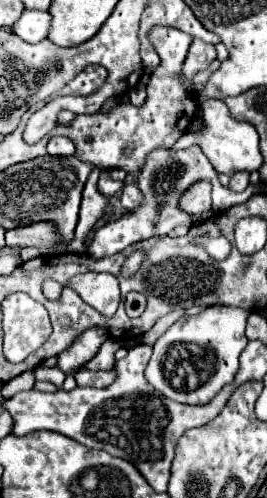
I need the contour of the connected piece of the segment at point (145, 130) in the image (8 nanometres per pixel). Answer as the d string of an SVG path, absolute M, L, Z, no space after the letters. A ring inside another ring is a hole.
M153 28L149 34L161 64L151 74L147 84L147 100L143 106L117 106L109 114L97 112L93 116L77 116L73 124L61 128L61 136L73 140L77 149L76 156L81 162L89 162L95 168L111 170L121 168L125 172L139 172L143 168L143 160L157 148L173 146L181 134L187 132L189 124L197 118L199 104L195 96L183 86L183 60L187 58L187 50L191 46L191 36L175 30L175 28Z

